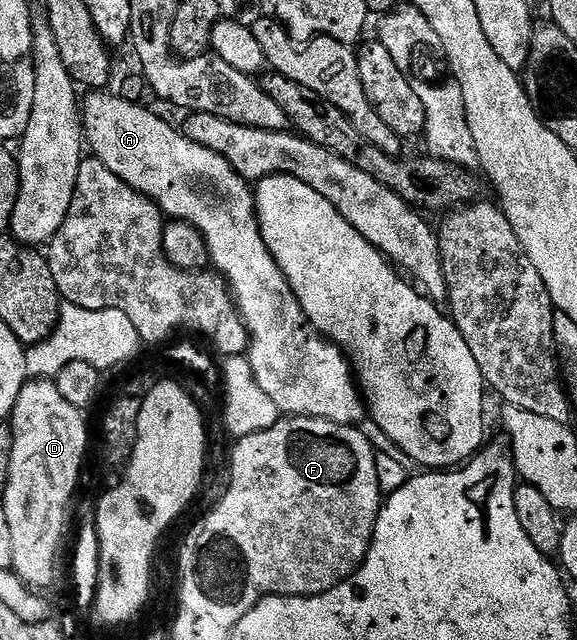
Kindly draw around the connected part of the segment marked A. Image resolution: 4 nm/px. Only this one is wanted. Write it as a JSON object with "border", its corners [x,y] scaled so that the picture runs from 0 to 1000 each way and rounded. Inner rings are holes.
{"border":[[[163,139],[154,144],[156,148],[140,156],[139,178],[142,181],[142,203],[146,206],[147,222],[159,234],[161,247],[170,248],[180,256],[189,267],[201,270],[201,277],[208,277],[229,295],[236,295],[246,305],[256,306],[260,313],[282,333],[282,338],[295,342],[315,342],[322,348],[331,348],[334,355],[341,355],[348,361],[354,377],[357,378],[357,397],[362,409],[367,413],[369,422],[383,430],[392,439],[392,447],[399,452],[404,472],[409,475],[409,484],[416,497],[423,502],[426,517],[433,523],[433,541],[430,544],[430,559],[433,575],[444,589],[444,595],[451,602],[451,608],[458,608],[458,614],[464,614],[464,620],[471,620],[471,627],[484,639],[490,650],[508,652],[525,648],[527,652],[555,652],[568,658],[582,658],[584,661],[603,661],[620,664],[631,655],[631,625],[624,616],[624,606],[617,597],[617,588],[607,572],[607,563],[600,559],[593,544],[584,542],[570,530],[551,522],[539,511],[537,503],[530,500],[527,483],[520,477],[520,470],[513,464],[513,458],[506,458],[506,452],[499,445],[499,439],[492,433],[492,427],[485,420],[485,414],[478,414],[478,408],[471,402],[471,395],[464,395],[464,383],[458,383],[458,370],[451,364],[451,352],[447,350],[447,334],[444,333],[444,320],[440,319],[440,292],[416,270],[409,270],[409,264],[402,264],[402,258],[395,258],[395,252],[388,245],[381,245],[381,239],[367,239],[367,233],[354,233],[354,227],[340,227],[340,220],[333,220],[314,203],[308,205],[288,186],[279,186],[267,173],[258,173],[253,164],[246,161],[231,161],[220,155],[213,155],[210,147],[198,145],[189,148],[189,141]]]}

